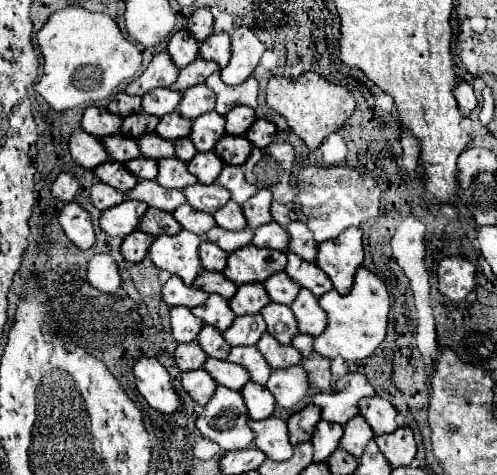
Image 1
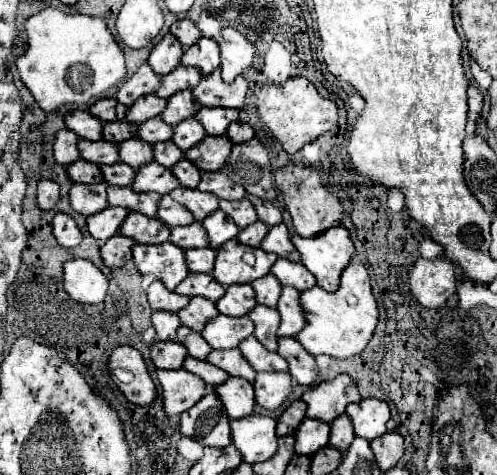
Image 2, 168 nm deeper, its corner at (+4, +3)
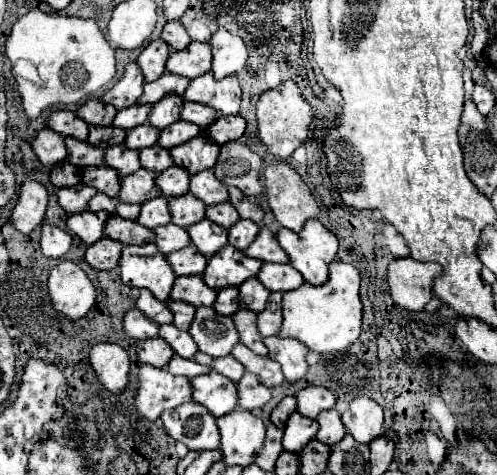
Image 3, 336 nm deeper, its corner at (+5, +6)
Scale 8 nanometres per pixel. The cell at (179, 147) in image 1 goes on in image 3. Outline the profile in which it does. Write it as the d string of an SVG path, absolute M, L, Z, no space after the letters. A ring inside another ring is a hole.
M153 145L153 147L139 151L139 163L143 169L149 169L153 173L161 173L173 165L173 159L171 159L169 151L161 149L159 145Z

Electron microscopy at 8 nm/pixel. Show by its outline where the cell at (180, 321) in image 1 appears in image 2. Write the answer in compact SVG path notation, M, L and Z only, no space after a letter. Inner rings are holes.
M154 312L152 324L156 328L158 340L176 340L176 330L182 326L176 312Z

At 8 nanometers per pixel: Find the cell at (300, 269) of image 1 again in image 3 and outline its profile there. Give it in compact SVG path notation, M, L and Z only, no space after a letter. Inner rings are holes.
M265 263L257 279L269 289L269 291L293 291L303 283L301 273L293 269L291 265L279 265L279 263Z

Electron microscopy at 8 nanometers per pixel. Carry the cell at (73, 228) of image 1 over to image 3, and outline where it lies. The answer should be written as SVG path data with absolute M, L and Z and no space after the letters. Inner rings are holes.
M43 225L41 229L41 253L49 259L63 257L71 247L71 235L55 225Z

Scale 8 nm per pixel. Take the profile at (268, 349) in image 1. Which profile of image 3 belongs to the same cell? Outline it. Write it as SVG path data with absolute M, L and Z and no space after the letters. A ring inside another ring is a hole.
M235 345L231 355L253 375L259 377L259 381L265 387L277 387L283 381L283 373L281 373L281 365L277 365L275 361L271 361L269 357L259 357L255 355L251 349L247 349L245 345Z

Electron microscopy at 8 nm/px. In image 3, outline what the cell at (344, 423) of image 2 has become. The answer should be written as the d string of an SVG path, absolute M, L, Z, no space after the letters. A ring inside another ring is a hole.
M335 409L321 411L317 415L317 423L319 423L319 431L315 435L317 441L321 441L325 445L337 445L343 439L345 429L343 429L341 417L339 417L339 413Z

